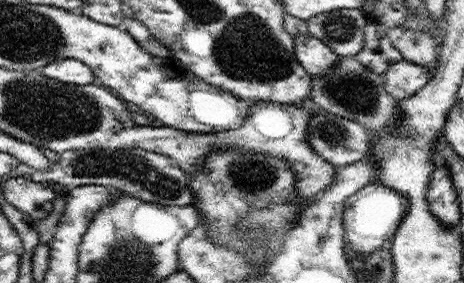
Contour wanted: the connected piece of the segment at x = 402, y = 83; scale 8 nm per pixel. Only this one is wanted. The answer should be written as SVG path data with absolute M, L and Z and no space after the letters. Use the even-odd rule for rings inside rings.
M404 59L393 63L383 74L384 89L398 99L414 95L428 83L432 70Z

